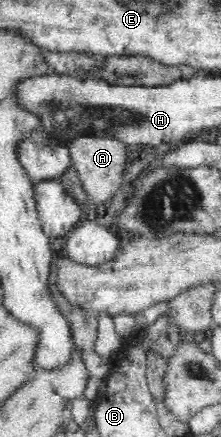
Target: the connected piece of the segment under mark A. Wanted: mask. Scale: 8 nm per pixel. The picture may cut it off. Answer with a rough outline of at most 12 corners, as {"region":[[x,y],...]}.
{"region":[[112,135],[68,143],[90,205],[124,179],[126,144]]}

